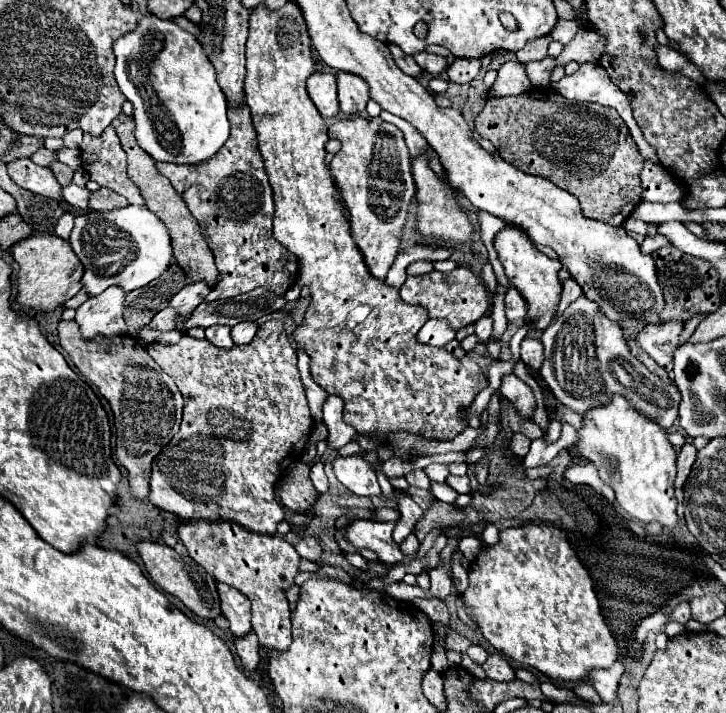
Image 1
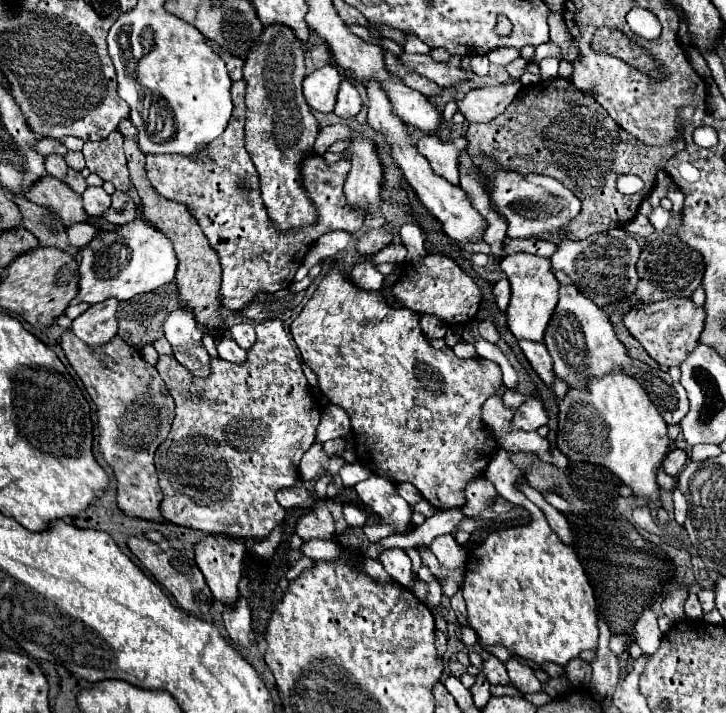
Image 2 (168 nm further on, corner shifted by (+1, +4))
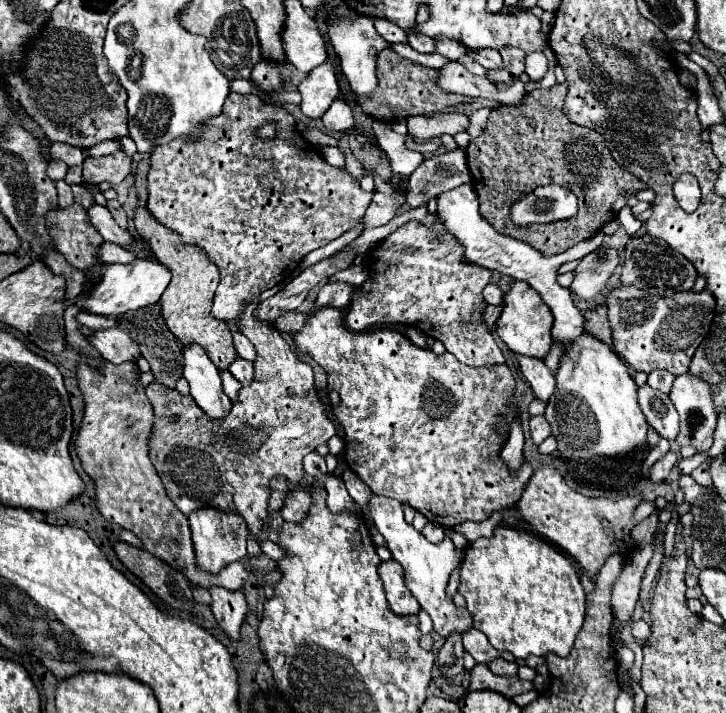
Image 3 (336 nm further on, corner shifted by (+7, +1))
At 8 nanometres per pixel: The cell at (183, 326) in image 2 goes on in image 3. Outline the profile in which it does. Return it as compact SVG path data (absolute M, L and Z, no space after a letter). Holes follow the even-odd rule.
M186 343L182 345L182 359L184 359L182 375L190 383L190 395L204 409L204 413L210 415L212 419L228 415L232 401L222 391L218 369L208 359L208 355L204 355L204 349L200 349L196 343Z

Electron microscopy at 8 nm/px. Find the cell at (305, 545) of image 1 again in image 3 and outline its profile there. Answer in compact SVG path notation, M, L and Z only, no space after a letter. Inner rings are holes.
M290 491L290 497L286 499L284 507L282 507L282 517L288 523L302 523L308 517L308 511L312 507L312 497L308 495L308 491Z

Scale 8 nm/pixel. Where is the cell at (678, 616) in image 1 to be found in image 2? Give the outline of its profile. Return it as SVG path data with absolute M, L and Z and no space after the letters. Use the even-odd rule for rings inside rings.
M690 592L688 600L686 600L684 610L686 610L686 616L688 616L688 618L692 618L692 620L700 620L700 618L702 618L702 614L704 614L704 612L702 612L700 602L698 602L698 596L696 596L694 592Z

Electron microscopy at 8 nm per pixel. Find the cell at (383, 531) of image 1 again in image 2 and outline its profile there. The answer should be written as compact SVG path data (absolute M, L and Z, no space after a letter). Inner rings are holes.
M394 548L394 550L384 550L380 554L380 564L384 566L384 570L398 582L402 584L404 588L412 590L412 582L416 580L416 574L412 572L412 564L410 564L410 558L406 556L404 550L400 548Z

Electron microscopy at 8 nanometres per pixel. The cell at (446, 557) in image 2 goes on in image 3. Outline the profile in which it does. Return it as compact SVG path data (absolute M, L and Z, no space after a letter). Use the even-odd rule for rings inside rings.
M428 523L424 529L422 529L424 537L428 537L430 543L440 543L440 539L444 539L444 529L440 525L434 525L434 523Z

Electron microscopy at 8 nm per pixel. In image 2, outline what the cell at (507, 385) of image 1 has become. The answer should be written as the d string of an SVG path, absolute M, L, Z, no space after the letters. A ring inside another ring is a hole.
M540 400L524 402L516 410L516 416L512 418L512 428L518 428L518 430L538 430L540 426L546 426L546 424L548 424L548 414Z

